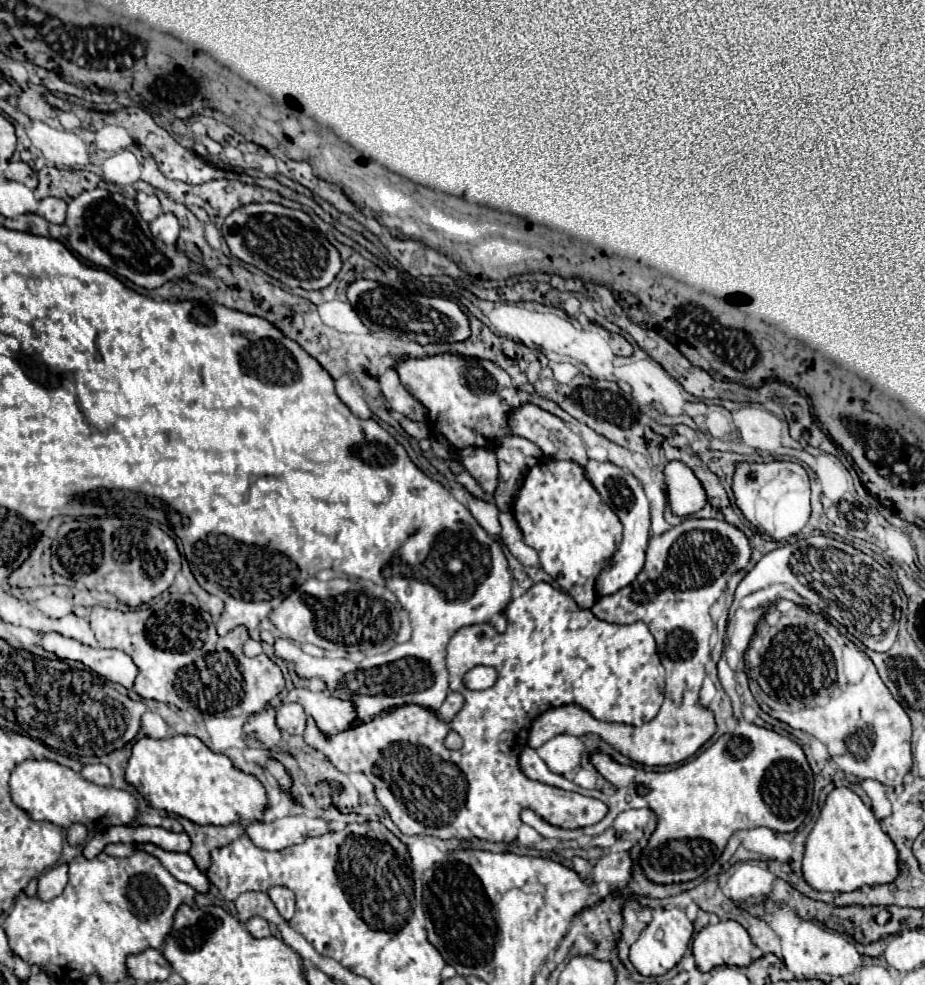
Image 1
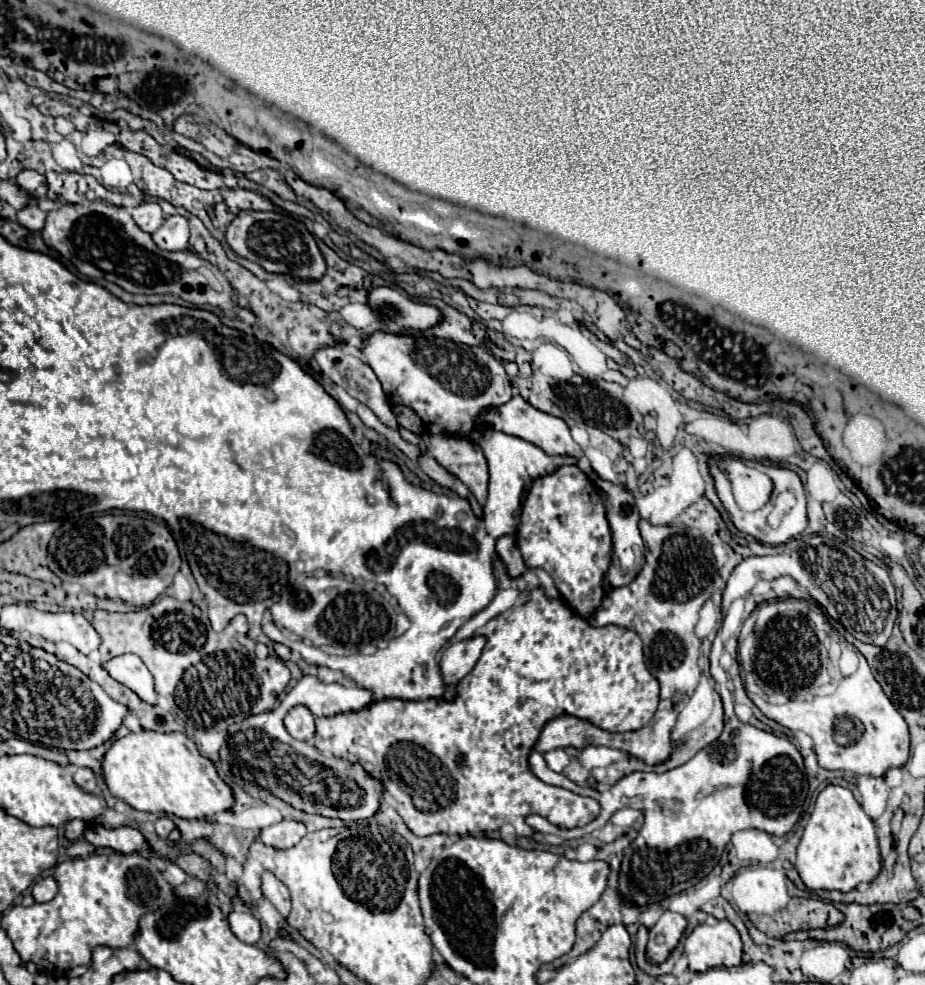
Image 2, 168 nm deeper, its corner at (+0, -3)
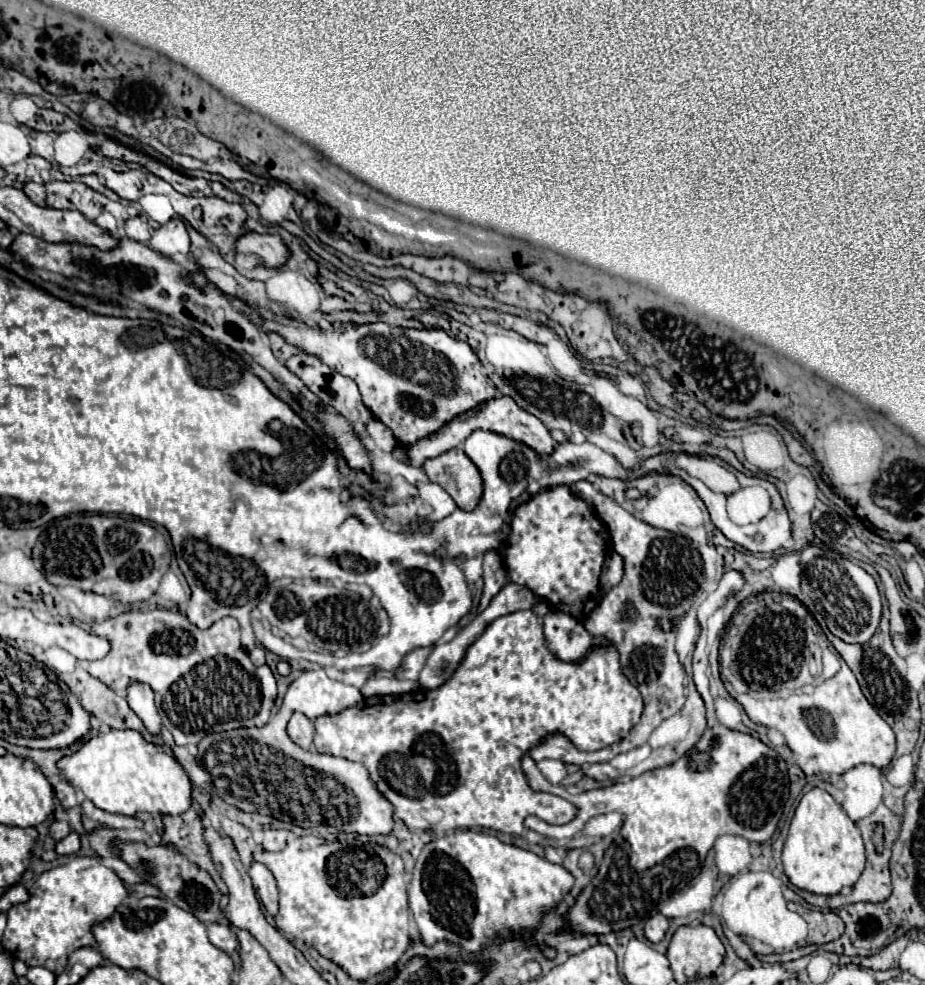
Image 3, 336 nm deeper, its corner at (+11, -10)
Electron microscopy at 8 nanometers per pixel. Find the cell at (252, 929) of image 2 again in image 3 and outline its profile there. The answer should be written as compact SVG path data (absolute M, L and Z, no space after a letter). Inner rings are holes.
M209 922L207 924L207 934L209 934L209 940L225 950L227 954L233 954L239 946L239 940L237 940L237 934L231 930L229 924L219 924L219 922Z

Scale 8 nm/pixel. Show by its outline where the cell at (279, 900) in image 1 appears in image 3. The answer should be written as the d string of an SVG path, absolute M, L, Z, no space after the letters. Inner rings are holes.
M253 862L251 868L249 868L249 876L251 876L253 888L259 894L265 910L271 916L277 916L277 886L275 886L273 874L263 864Z

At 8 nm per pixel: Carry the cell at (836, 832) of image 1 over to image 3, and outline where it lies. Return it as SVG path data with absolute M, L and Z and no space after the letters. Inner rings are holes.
M811 788L799 802L795 816L789 826L789 834L783 846L783 870L789 878L789 882L801 890L823 894L823 896L835 896L841 892L843 886L853 886L861 872L865 868L865 846L859 828L855 822L849 820L847 812L833 800L833 796L821 788Z

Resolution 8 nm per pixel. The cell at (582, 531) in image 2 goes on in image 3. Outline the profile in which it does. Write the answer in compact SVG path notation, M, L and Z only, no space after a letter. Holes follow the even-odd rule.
M569 486L543 488L513 512L511 534L505 540L509 578L545 598L553 608L585 620L601 602L599 574L605 558L605 542L605 526L585 500L571 494Z

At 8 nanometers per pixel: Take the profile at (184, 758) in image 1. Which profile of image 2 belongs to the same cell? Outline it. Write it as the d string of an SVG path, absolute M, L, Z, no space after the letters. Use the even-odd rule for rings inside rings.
M140 731L128 733L122 739L116 739L110 749L102 757L102 777L110 789L110 793L138 811L148 813L174 813L182 819L208 819L214 813L228 811L234 805L232 789L218 777L216 767L210 759L202 757L192 739L184 733L156 733L156 731Z

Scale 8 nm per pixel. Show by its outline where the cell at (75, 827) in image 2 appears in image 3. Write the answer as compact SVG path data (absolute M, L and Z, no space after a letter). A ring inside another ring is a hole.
M55 820L55 822L51 824L51 828L49 828L49 836L51 836L55 842L63 840L69 832L71 832L69 824L67 824L67 822L61 822L61 820Z

